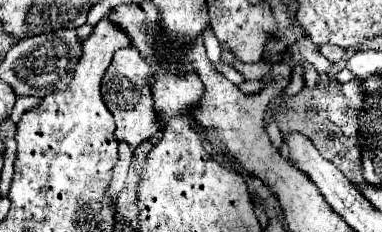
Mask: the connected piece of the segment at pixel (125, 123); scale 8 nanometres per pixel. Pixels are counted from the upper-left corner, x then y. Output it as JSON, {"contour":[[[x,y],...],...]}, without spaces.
{"contour":[[[122,48],[116,50],[102,78],[102,98],[116,122],[114,138],[118,142],[126,142],[132,148],[150,140],[160,130],[160,126],[156,126],[156,116],[152,114],[152,96],[150,96],[152,92],[148,90],[146,76],[148,76],[148,64],[144,58],[140,58],[140,52],[132,48]]]}

